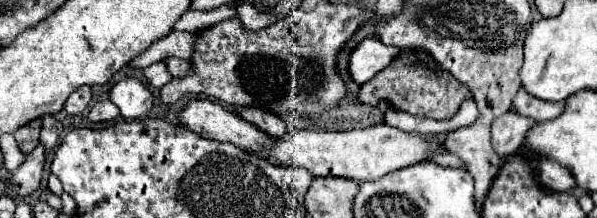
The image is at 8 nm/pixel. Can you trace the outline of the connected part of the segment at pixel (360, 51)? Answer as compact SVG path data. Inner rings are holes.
M364 39L350 55L350 73L356 83L366 83L376 73L386 69L394 57L398 57L398 47L388 47L380 39Z

